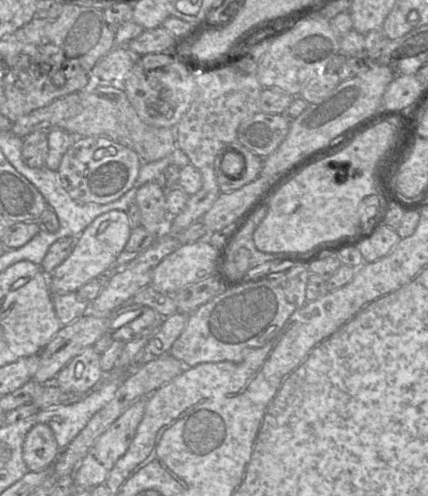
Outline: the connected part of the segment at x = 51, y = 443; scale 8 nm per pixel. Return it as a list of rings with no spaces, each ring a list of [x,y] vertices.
[[[46,424],[35,425],[25,436],[23,460],[29,471],[39,472],[52,466],[60,452],[52,429]]]

